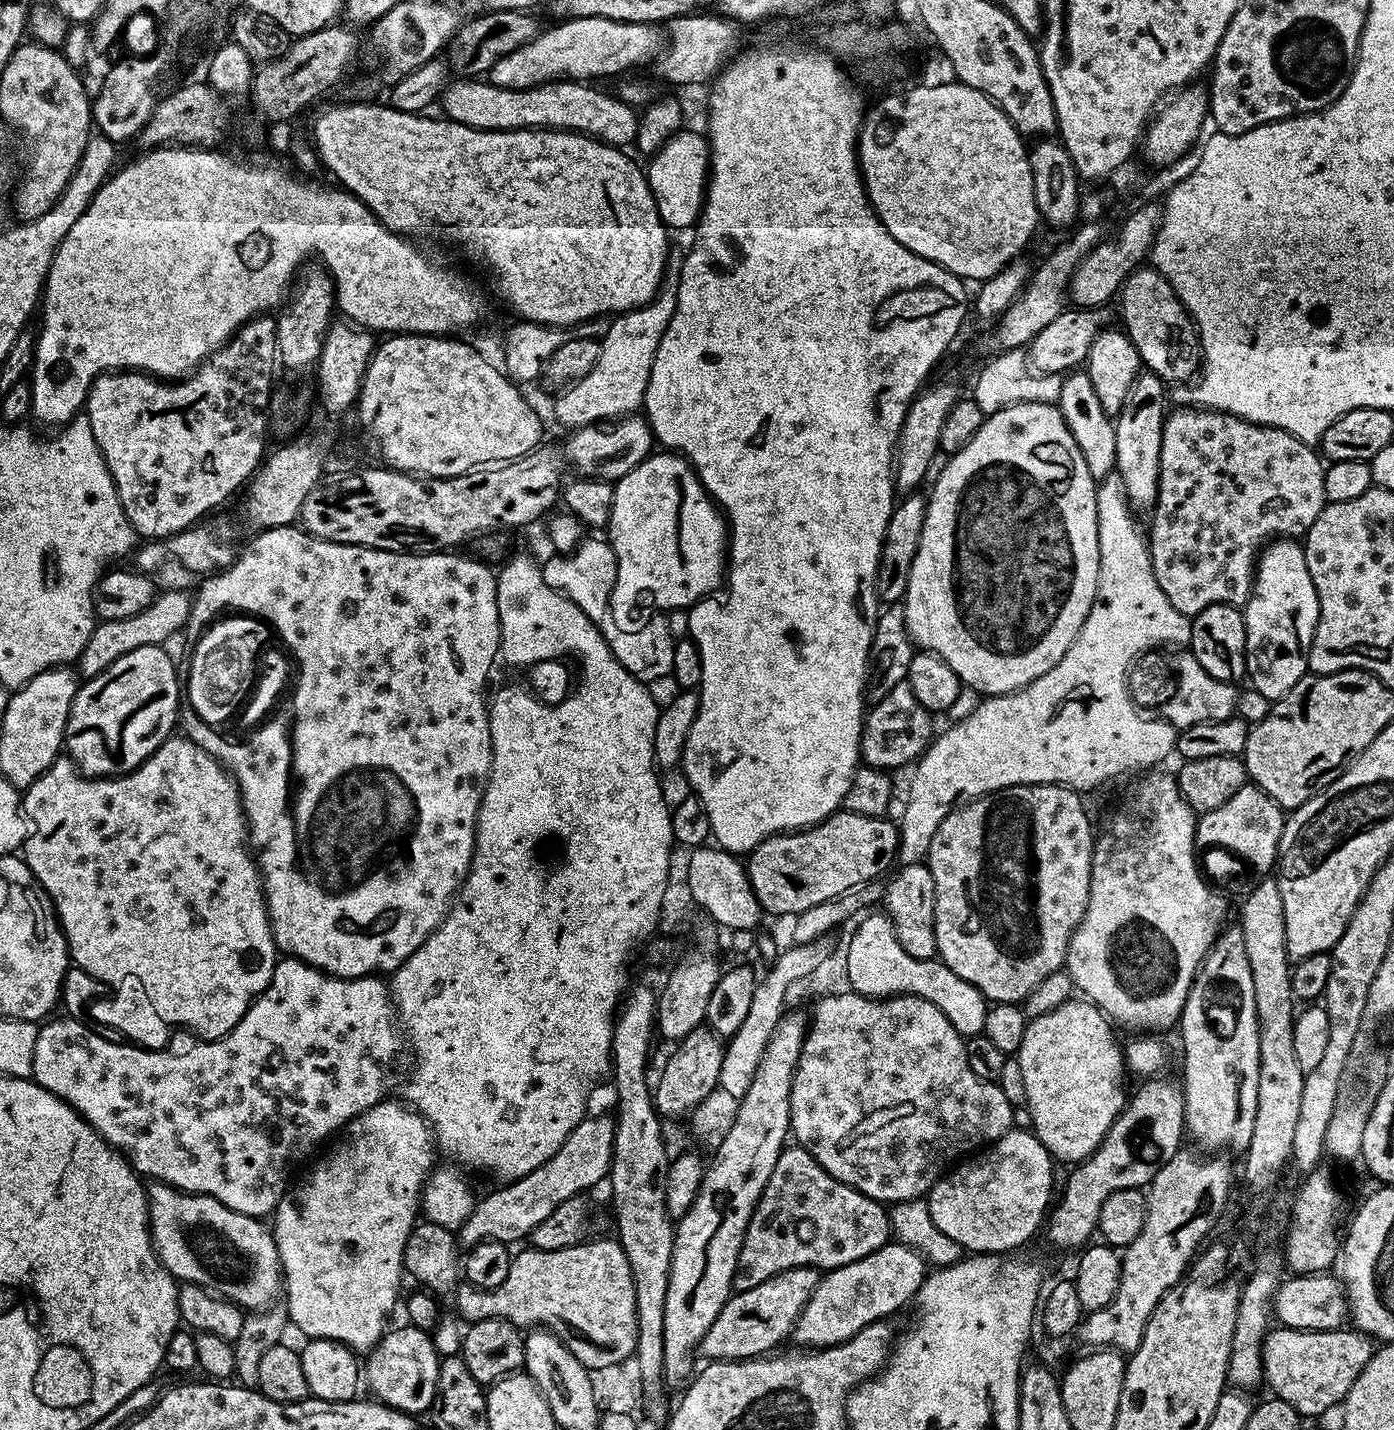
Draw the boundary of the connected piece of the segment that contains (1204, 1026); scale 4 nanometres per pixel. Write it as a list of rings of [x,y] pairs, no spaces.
[[[1238,926],[1226,928],[1209,947],[1180,1011],[1178,1029],[1184,1043],[1184,1127],[1187,1135],[1193,1136],[1204,1148],[1233,1148],[1243,1153],[1254,1134],[1254,1118],[1258,1110],[1260,1047],[1257,1006],[1253,1001],[1254,978],[1250,974],[1250,958],[1246,958],[1242,930]]]

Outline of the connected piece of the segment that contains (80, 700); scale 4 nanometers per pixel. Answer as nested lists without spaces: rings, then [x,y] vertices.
[[[158,644],[138,646],[138,650],[122,654],[122,658],[106,666],[102,674],[83,681],[77,687],[76,697],[73,698],[68,711],[64,748],[85,777],[119,776],[125,770],[136,768],[146,759],[145,753],[140,753],[139,744],[148,748],[147,750],[159,748],[161,737],[169,731],[167,728],[171,726],[172,719],[176,716],[176,703],[182,700],[182,680],[181,677],[176,677],[176,664],[166,649],[167,647]]]

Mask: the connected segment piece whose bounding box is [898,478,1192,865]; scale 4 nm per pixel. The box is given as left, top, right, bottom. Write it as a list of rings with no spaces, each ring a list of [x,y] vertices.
[[[1109,478],[1099,485],[1096,494],[1096,509],[1098,510],[1098,542],[1100,543],[1100,573],[1098,574],[1098,590],[1094,602],[1090,606],[1090,614],[1086,622],[1082,622],[1082,630],[1078,638],[1066,650],[1062,662],[1054,666],[1042,678],[1038,678],[1033,684],[1027,684],[1019,692],[1010,692],[1007,696],[989,696],[983,702],[980,702],[977,708],[963,722],[953,723],[945,730],[944,733],[937,735],[929,745],[927,752],[920,757],[915,765],[916,773],[912,776],[912,785],[908,788],[908,801],[904,804],[904,817],[898,820],[900,830],[900,850],[898,860],[901,865],[919,864],[925,859],[930,850],[930,842],[942,822],[961,802],[971,802],[980,799],[982,796],[988,796],[992,792],[1001,792],[1003,788],[1012,788],[1016,784],[1065,784],[1067,788],[1074,788],[1081,793],[1087,794],[1091,788],[1096,788],[1099,784],[1104,784],[1107,780],[1112,780],[1115,776],[1120,776],[1123,772],[1128,772],[1131,768],[1140,768],[1136,770],[1148,770],[1159,760],[1164,760],[1168,755],[1173,755],[1176,747],[1176,737],[1178,729],[1163,718],[1156,720],[1147,720],[1144,715],[1138,711],[1131,694],[1128,693],[1128,673],[1137,656],[1145,650],[1156,650],[1161,646],[1184,646],[1192,639],[1192,622],[1189,617],[1182,615],[1174,606],[1170,606],[1170,598],[1162,594],[1162,590],[1156,585],[1154,570],[1152,569],[1152,555],[1148,552],[1148,541],[1145,533],[1140,532],[1136,525],[1137,517],[1131,508],[1124,494],[1124,489],[1115,479]]]

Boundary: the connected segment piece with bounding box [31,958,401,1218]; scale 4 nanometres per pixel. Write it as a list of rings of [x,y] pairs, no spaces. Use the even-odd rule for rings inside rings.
[[[280,958],[277,959],[276,973],[272,975],[267,990],[252,1001],[238,1026],[234,1026],[228,1036],[220,1040],[201,1040],[187,1030],[180,1030],[176,1032],[177,1036],[175,1033],[169,1039],[165,1048],[143,1048],[131,1042],[114,1042],[108,1040],[107,1035],[99,1036],[100,1032],[95,1027],[87,1028],[80,1020],[49,1019],[39,1029],[37,1041],[34,1042],[31,1079],[79,1112],[92,1125],[92,1129],[121,1153],[141,1177],[149,1176],[149,1181],[169,1184],[181,1192],[213,1196],[238,1214],[268,1218],[275,1213],[278,1202],[286,1191],[284,1179],[292,1172],[288,1160],[296,1164],[299,1160],[306,1159],[327,1136],[335,1137],[354,1117],[369,1112],[375,1104],[389,1095],[388,1079],[391,1078],[392,1067],[400,1056],[401,1033],[394,1019],[394,1000],[390,995],[389,985],[380,980],[383,979],[375,975],[359,976],[356,980],[341,980],[340,977],[329,976],[302,960]]]

